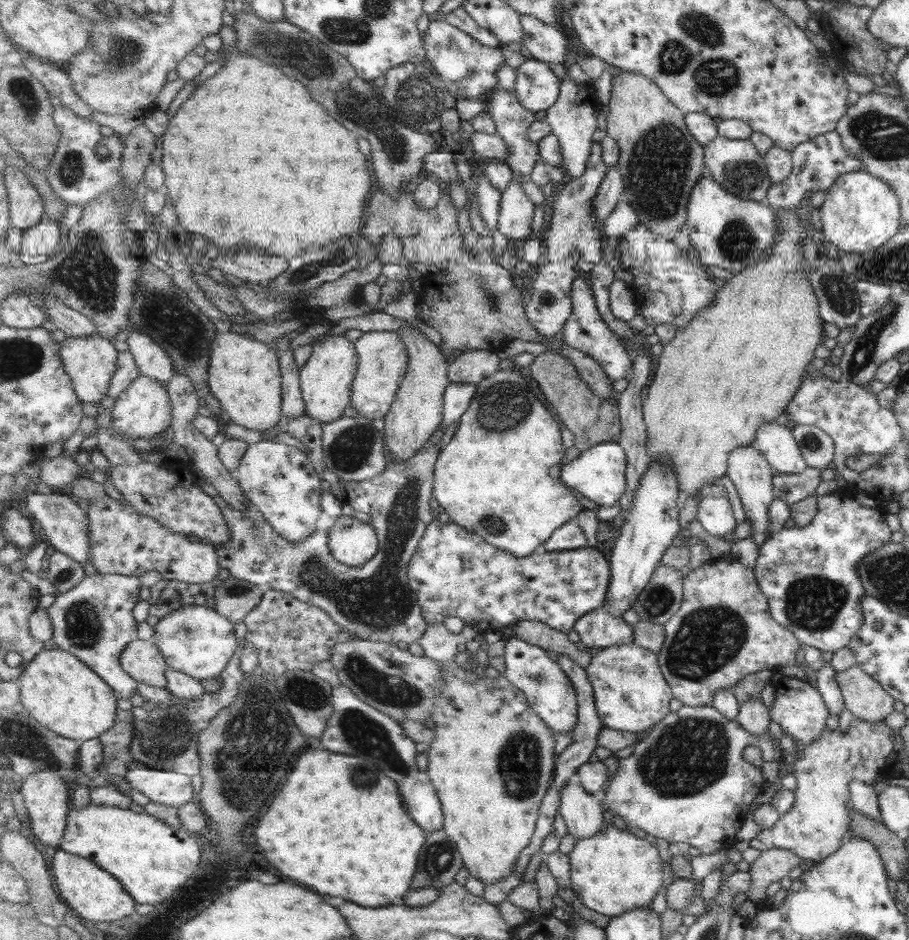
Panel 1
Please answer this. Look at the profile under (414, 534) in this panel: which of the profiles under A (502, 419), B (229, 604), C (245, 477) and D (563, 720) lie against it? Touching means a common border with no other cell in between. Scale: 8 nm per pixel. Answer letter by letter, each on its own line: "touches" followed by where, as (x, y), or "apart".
A: touches (435, 472)
B: touches (248, 581)
C: touches (277, 531)
D: apart

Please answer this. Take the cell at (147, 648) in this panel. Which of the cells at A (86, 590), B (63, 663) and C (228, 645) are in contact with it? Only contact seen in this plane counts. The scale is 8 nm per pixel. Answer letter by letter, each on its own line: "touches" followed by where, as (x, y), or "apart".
A: touches (121, 663)
B: apart
C: touches (162, 653)

